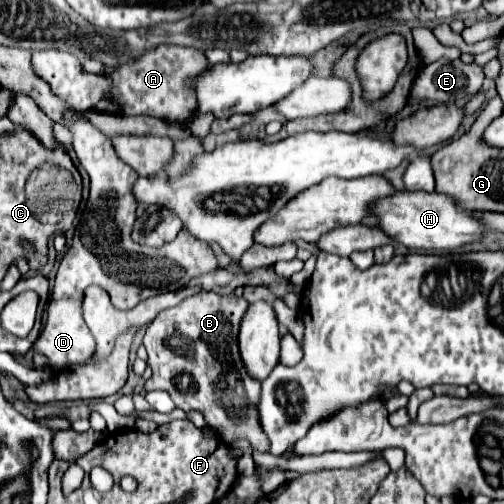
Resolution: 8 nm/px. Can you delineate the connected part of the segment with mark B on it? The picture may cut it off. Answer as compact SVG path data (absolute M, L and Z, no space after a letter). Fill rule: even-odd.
M202 292L182 300L176 308L160 312L144 334L144 348L152 368L152 376L146 380L144 388L146 392L168 392L174 404L186 412L202 412L206 424L216 428L218 436L228 446L246 438L254 450L268 452L270 440L262 434L258 422L260 382L248 376L238 352L238 328L246 308L248 302L244 298ZM182 338L190 342L192 356L182 356L178 346Z

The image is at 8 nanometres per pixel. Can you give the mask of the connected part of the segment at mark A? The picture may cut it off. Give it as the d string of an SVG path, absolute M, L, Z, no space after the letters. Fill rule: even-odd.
M158 46L156 50L146 52L138 60L130 60L124 66L112 70L112 74L88 74L84 72L80 60L62 50L34 50L32 52L32 68L34 72L58 94L70 108L74 110L98 110L112 112L122 116L134 114L150 114L162 118L166 122L188 124L194 110L196 98L186 86L186 78L194 78L208 68L208 60L204 52L196 48L184 46Z

